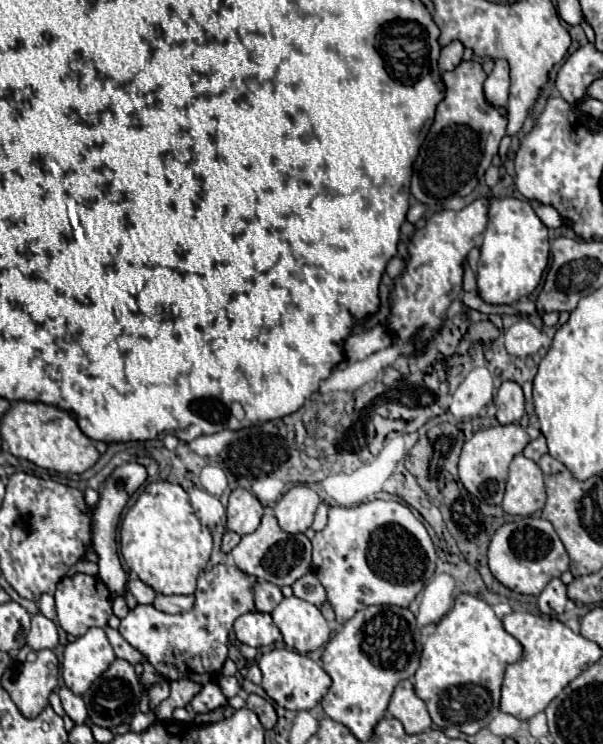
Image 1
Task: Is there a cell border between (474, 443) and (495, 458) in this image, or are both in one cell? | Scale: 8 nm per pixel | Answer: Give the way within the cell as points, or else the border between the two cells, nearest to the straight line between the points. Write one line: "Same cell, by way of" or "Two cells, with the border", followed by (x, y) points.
Same cell, by way of (481, 454)

